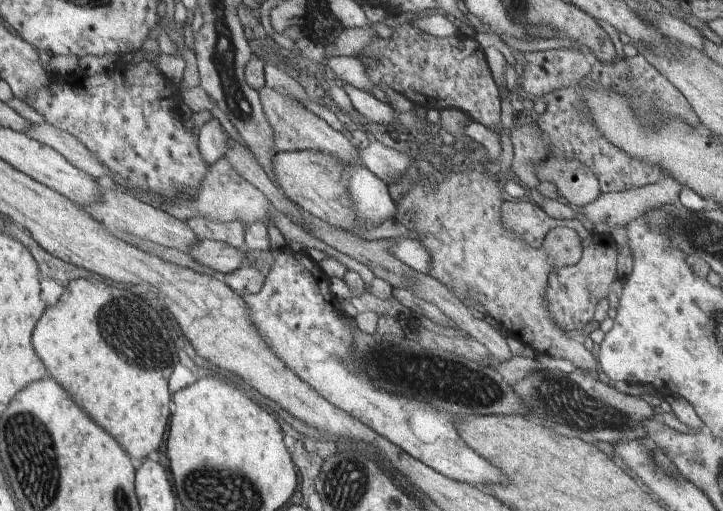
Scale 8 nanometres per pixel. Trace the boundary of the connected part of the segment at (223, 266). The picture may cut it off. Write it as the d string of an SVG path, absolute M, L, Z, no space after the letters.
M200 239L189 248L190 256L200 264L227 275L242 267L244 248L234 248L222 241Z

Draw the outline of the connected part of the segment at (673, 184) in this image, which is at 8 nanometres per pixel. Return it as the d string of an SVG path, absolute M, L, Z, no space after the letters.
M664 175L664 178L664 184L654 183L639 189L601 193L594 202L584 206L583 214L593 226L607 221L611 233L617 226L633 221L650 209L677 204L682 186L672 177Z

